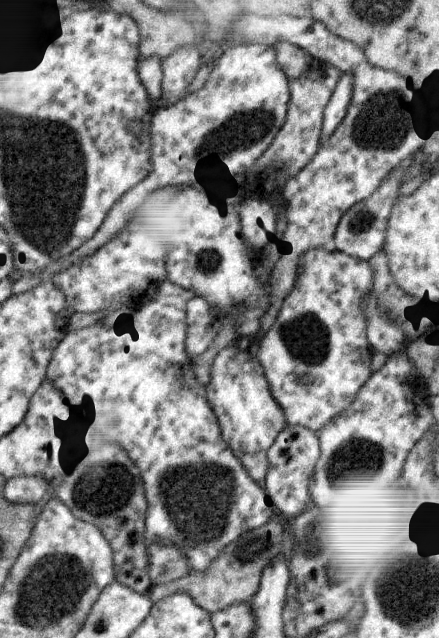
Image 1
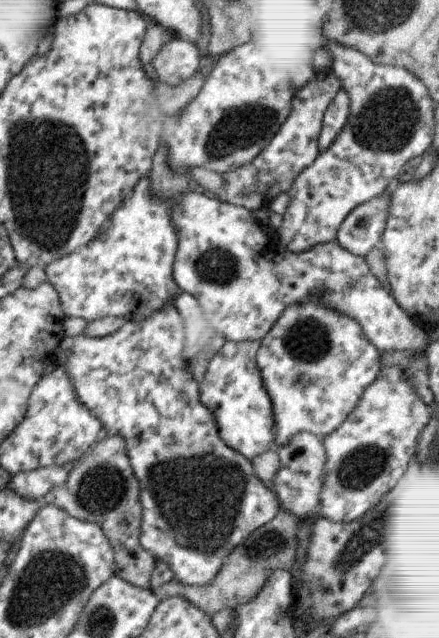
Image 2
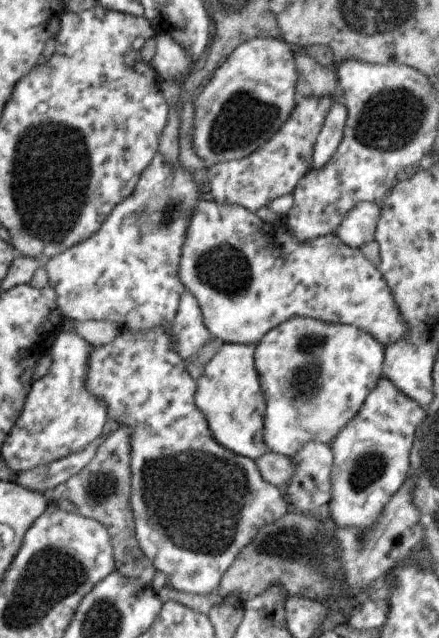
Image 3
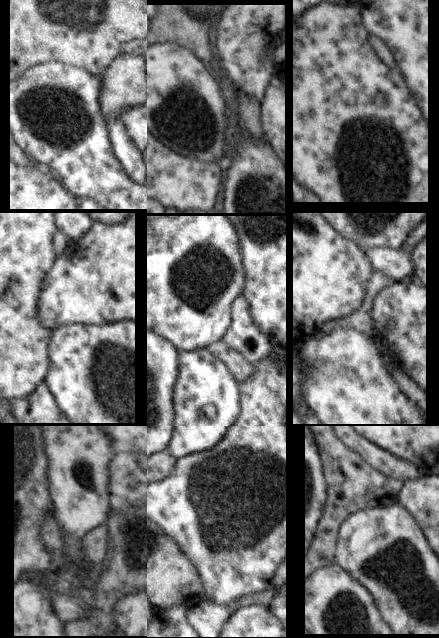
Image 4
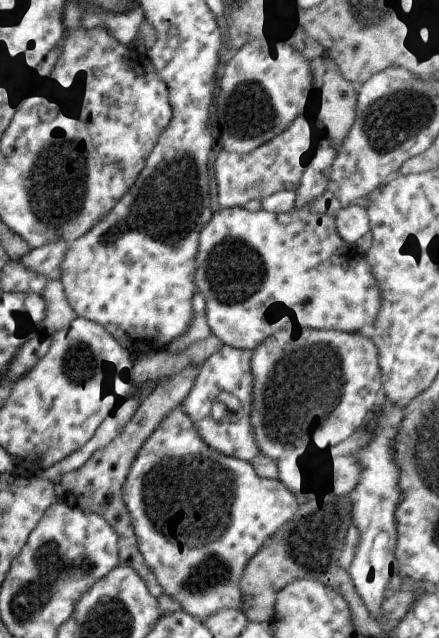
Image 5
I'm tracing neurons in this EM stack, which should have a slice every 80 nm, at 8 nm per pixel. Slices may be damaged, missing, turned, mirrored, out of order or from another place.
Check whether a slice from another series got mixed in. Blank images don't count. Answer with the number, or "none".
none

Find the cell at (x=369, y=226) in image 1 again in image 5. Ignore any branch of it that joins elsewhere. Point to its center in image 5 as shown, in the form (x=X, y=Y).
(x=351, y=223)

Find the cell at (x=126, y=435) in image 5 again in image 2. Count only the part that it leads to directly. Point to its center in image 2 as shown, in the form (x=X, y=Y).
(x=102, y=490)

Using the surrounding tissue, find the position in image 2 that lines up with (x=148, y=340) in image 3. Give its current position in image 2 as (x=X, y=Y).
(x=148, y=340)

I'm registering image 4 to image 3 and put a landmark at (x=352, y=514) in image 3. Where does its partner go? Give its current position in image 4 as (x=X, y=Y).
(x=99, y=512)

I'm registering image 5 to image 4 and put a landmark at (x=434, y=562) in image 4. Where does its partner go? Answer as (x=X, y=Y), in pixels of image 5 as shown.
(x=16, y=566)

